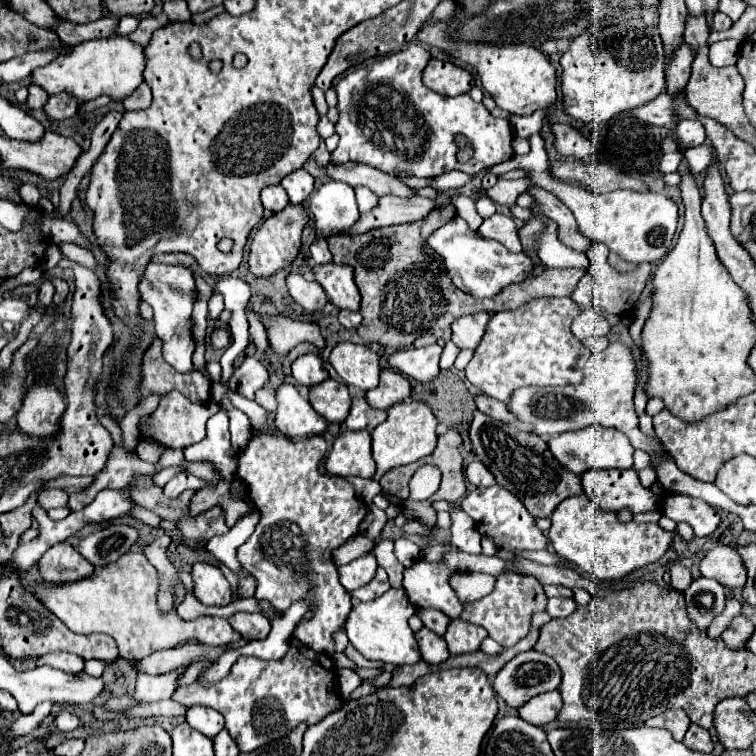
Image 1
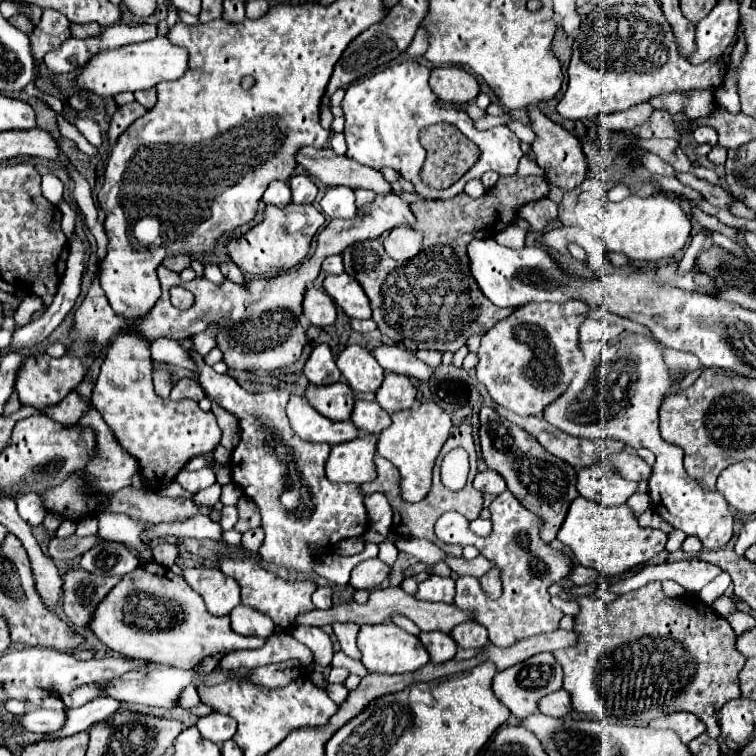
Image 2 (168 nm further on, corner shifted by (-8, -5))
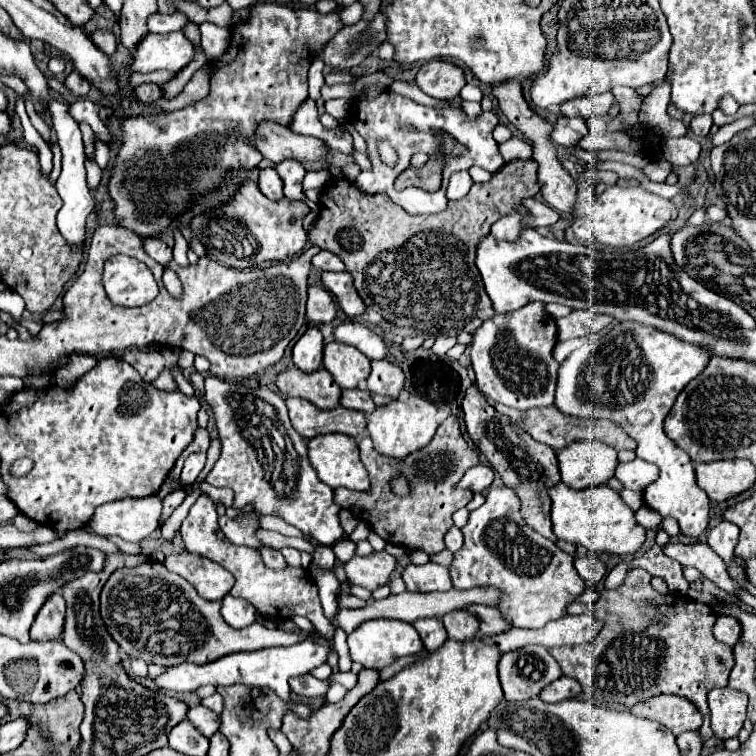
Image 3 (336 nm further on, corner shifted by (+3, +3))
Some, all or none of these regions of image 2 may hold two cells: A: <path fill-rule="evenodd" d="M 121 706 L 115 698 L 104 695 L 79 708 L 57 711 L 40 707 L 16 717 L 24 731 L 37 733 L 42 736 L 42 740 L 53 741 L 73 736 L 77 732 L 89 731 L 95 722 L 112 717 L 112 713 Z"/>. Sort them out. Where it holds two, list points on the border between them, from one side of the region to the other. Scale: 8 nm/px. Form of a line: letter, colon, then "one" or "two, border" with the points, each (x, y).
A: two, border (65, 711), (62, 725), (57, 730), (41, 735)

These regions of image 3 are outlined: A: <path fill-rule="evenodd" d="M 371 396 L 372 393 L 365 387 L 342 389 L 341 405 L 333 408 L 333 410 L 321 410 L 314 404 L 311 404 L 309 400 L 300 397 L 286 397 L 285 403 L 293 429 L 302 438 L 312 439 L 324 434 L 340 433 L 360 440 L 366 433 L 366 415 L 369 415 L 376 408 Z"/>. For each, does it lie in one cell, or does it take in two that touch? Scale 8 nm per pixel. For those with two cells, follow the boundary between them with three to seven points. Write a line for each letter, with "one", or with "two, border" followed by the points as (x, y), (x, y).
A: two, border (339, 405), (353, 409), (366, 414)

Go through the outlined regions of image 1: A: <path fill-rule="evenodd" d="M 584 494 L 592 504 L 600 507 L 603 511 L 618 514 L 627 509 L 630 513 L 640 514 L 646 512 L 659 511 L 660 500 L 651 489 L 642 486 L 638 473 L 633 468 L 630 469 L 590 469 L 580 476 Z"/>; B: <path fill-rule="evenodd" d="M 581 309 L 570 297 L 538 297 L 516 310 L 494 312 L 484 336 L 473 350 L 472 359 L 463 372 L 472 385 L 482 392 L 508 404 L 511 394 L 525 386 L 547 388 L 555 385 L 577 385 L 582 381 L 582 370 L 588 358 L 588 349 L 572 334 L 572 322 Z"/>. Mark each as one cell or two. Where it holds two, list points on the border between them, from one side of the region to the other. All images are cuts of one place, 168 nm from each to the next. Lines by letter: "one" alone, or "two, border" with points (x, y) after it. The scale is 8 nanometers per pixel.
A: one
B: one

